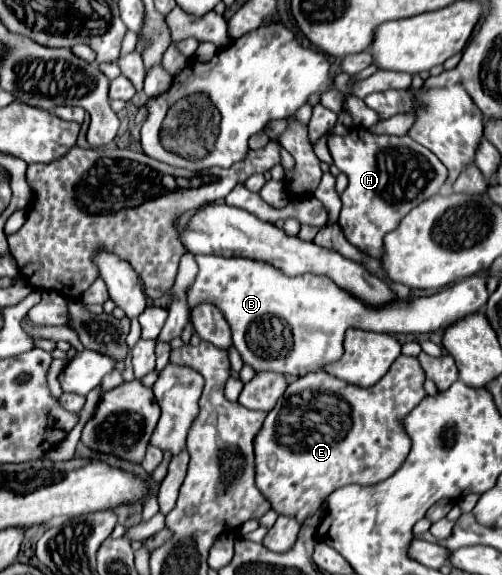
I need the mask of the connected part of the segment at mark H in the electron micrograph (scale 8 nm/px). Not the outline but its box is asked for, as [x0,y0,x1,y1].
[328,127,446,259]

